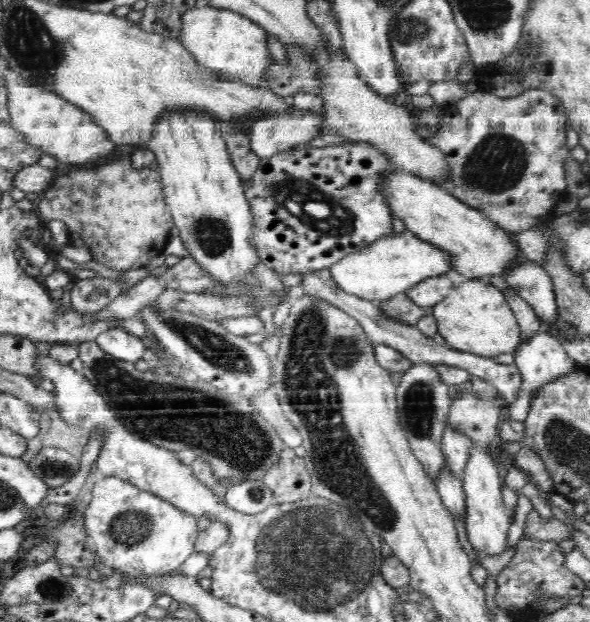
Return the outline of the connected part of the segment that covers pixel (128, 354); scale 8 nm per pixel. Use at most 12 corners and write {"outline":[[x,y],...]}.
{"outline":[[121,327],[100,332],[95,341],[119,361],[136,363],[147,349]]}

